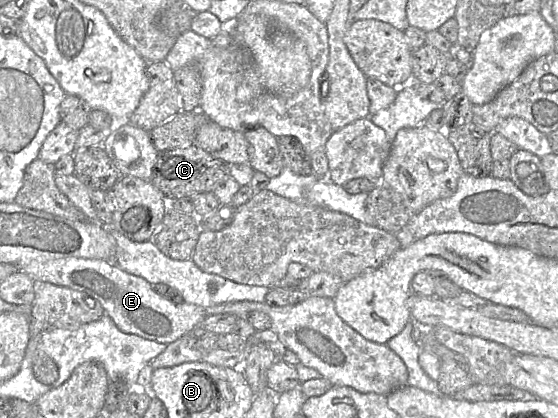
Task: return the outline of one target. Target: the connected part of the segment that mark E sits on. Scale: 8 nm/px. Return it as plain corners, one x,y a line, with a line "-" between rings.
77,257
52,260
34,260
27,265
16,267
33,281
50,282
87,294
97,300
117,328
126,334
168,345
180,339
207,316
205,308
181,303
174,304
155,293
151,284
143,278
121,270
114,262
91,260

